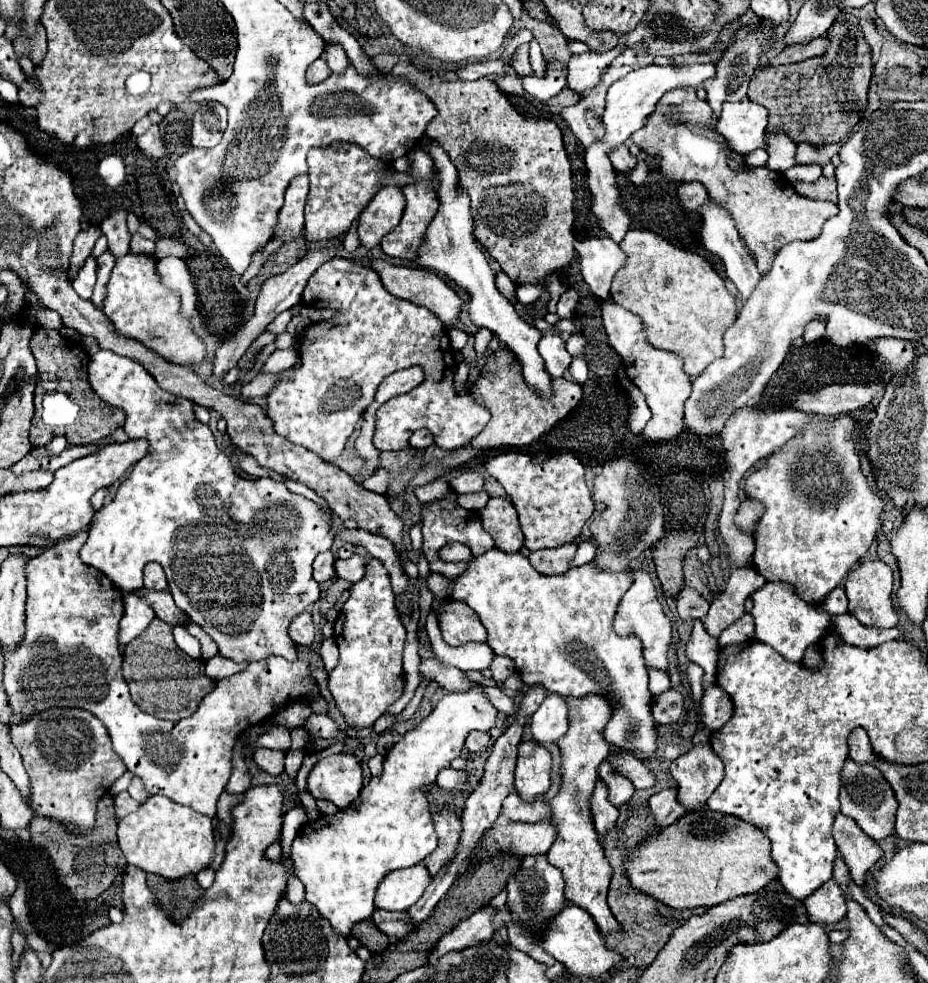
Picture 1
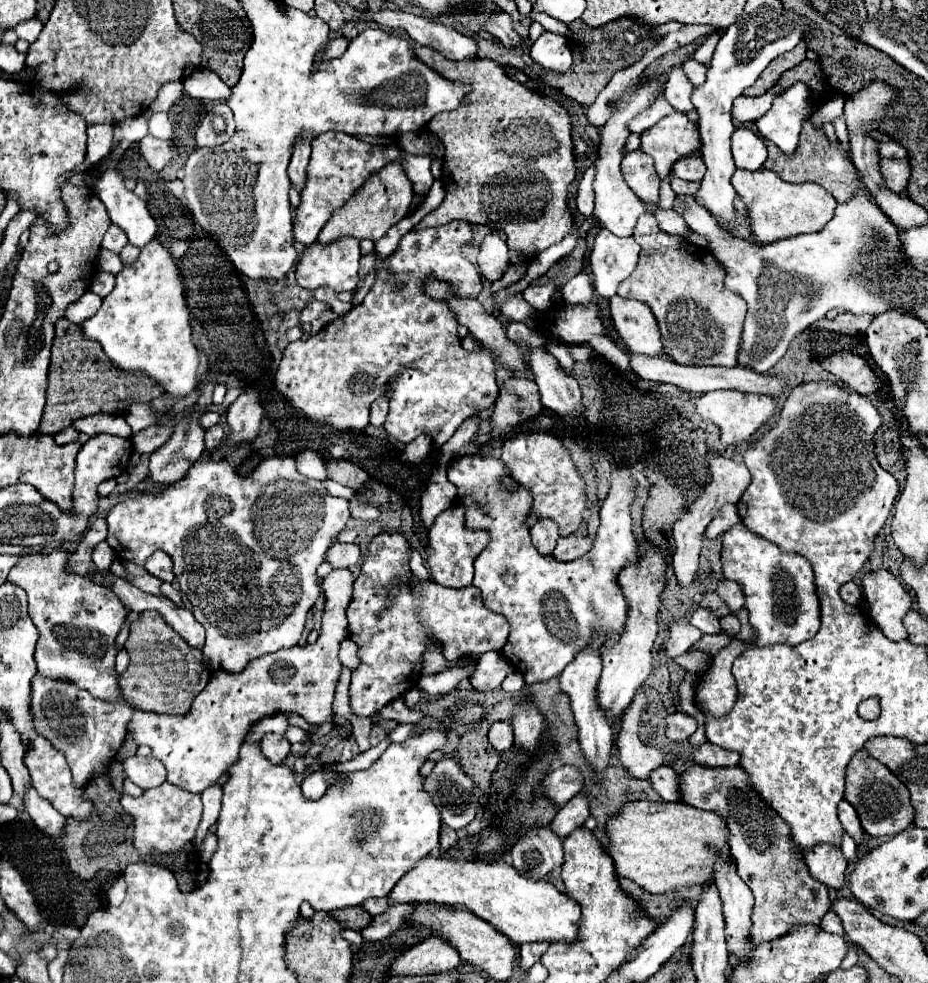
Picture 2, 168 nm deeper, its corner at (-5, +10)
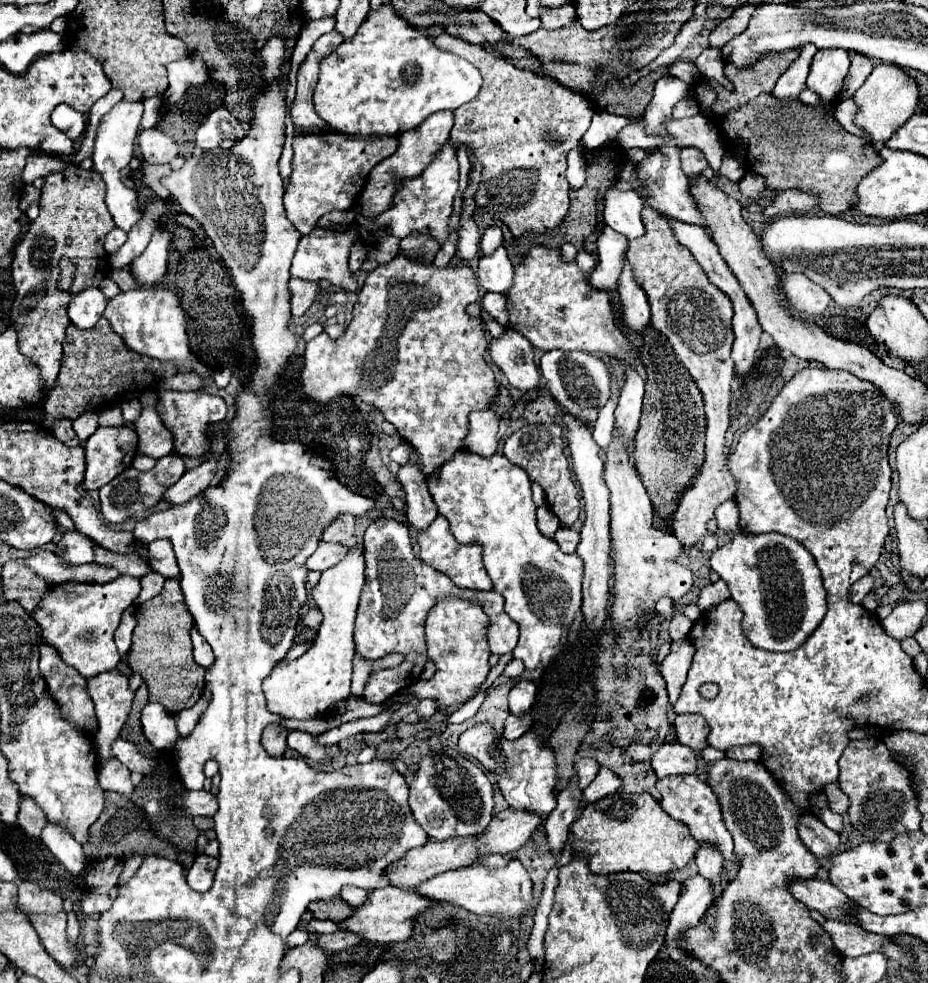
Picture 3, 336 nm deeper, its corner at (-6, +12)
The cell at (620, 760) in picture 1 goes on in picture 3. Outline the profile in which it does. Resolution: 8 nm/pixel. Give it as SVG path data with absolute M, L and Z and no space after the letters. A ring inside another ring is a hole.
M675 775L675 777L663 777L657 781L657 789L661 793L661 807L665 813L669 813L673 819L685 823L695 837L697 843L701 845L711 845L723 855L723 865L727 869L727 881L733 881L739 873L739 867L733 863L735 853L733 853L733 837L725 829L723 819L721 819L721 807L711 791L711 787L697 775Z

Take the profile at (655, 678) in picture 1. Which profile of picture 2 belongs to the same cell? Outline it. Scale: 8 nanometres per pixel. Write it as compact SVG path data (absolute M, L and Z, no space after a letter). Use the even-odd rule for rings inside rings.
M638 693L624 713L622 731L616 739L620 761L636 779L648 779L650 771L654 771L658 765L668 765L666 753L662 753L656 747L644 745L638 739L638 721L644 709L646 709L646 697L644 693Z

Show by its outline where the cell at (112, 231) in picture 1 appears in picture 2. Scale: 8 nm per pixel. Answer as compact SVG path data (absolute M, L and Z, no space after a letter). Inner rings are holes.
M110 225L110 229L106 231L104 239L102 239L102 247L114 253L120 253L122 247L128 243L128 237L124 235L124 231L118 225Z

